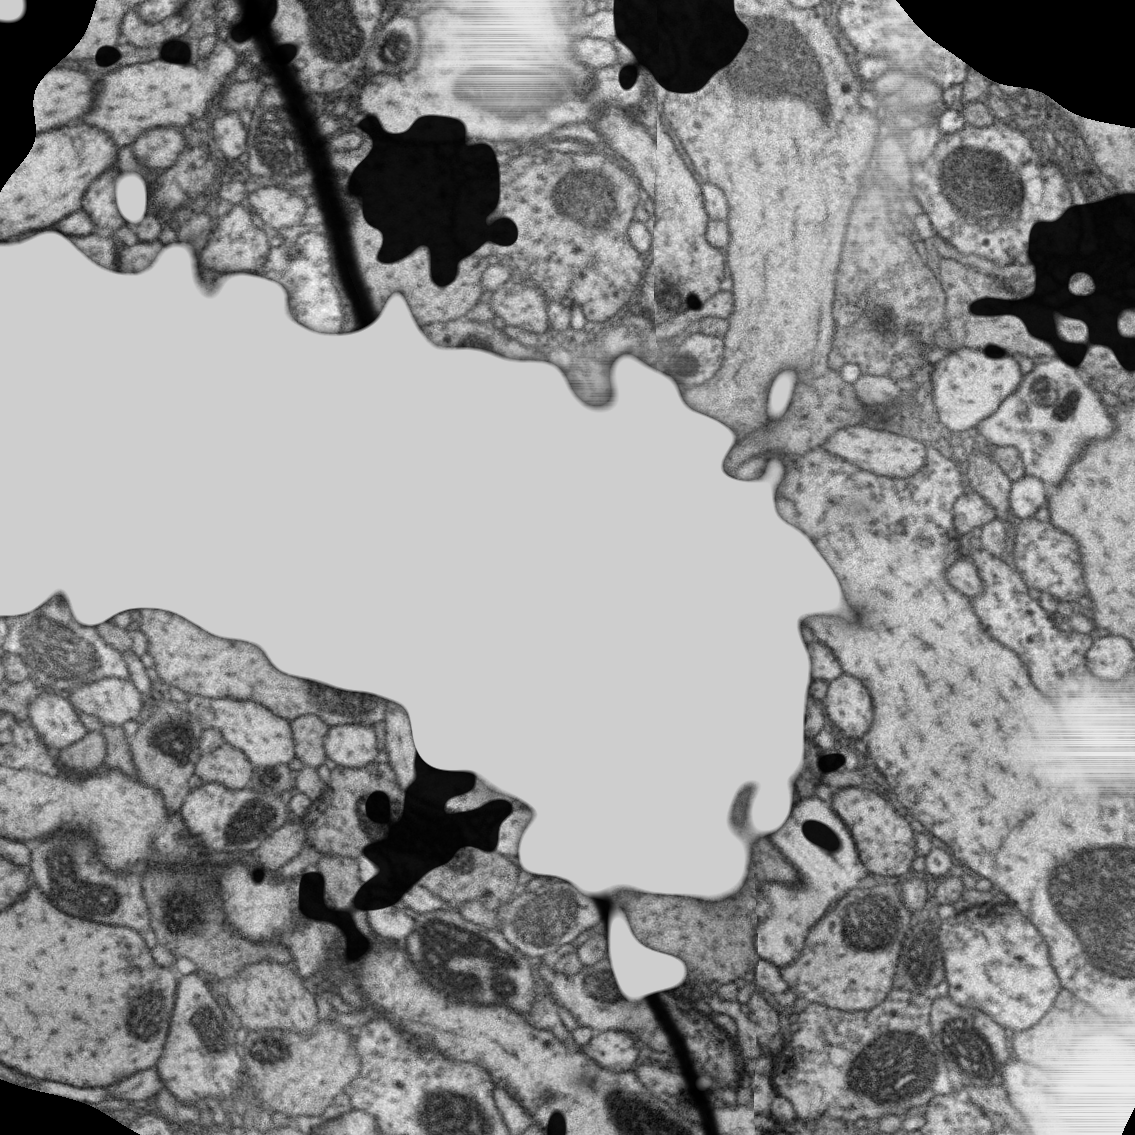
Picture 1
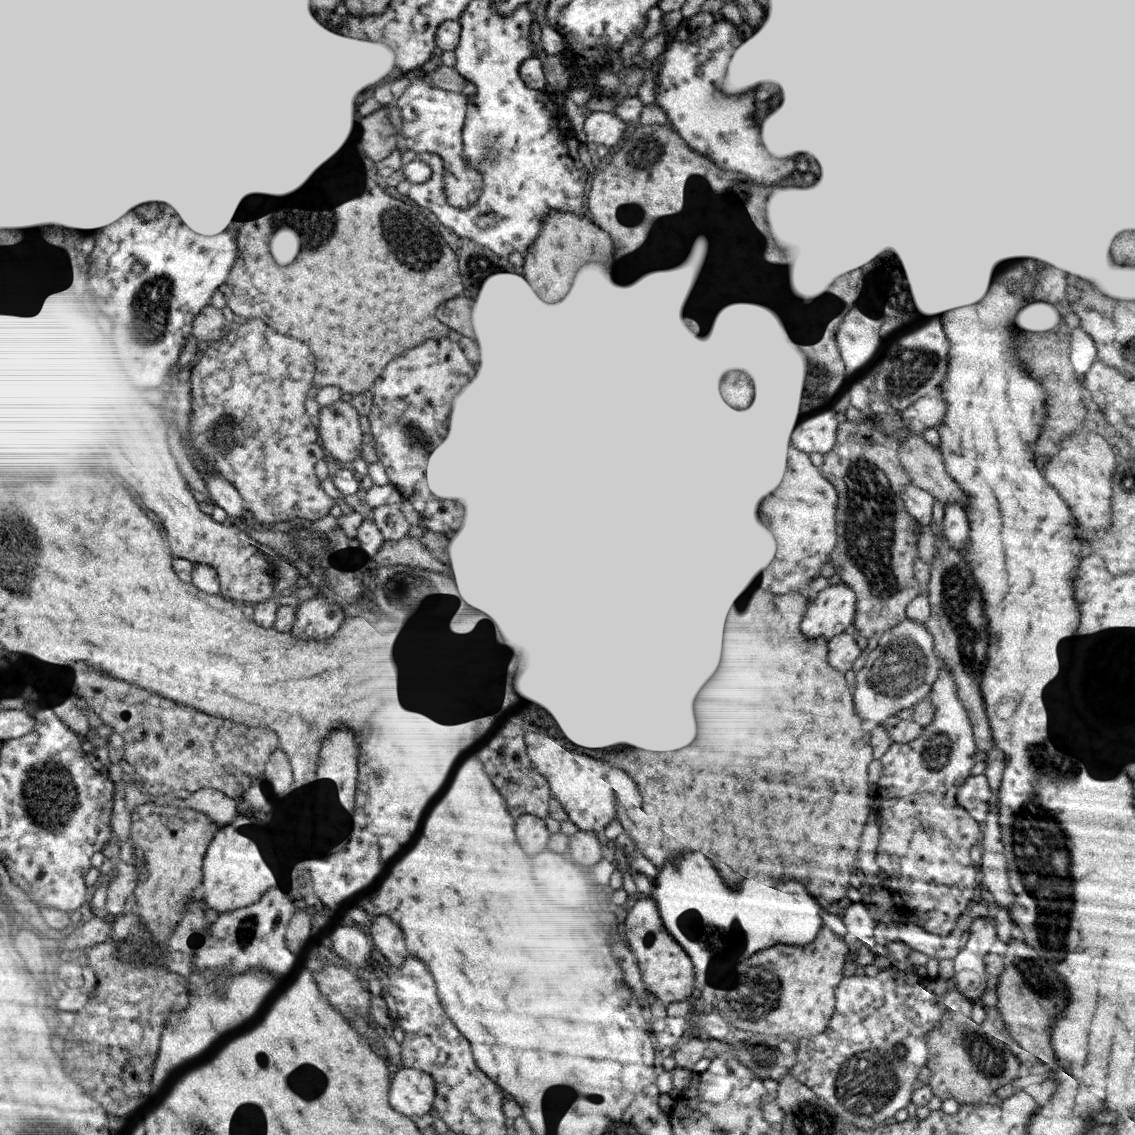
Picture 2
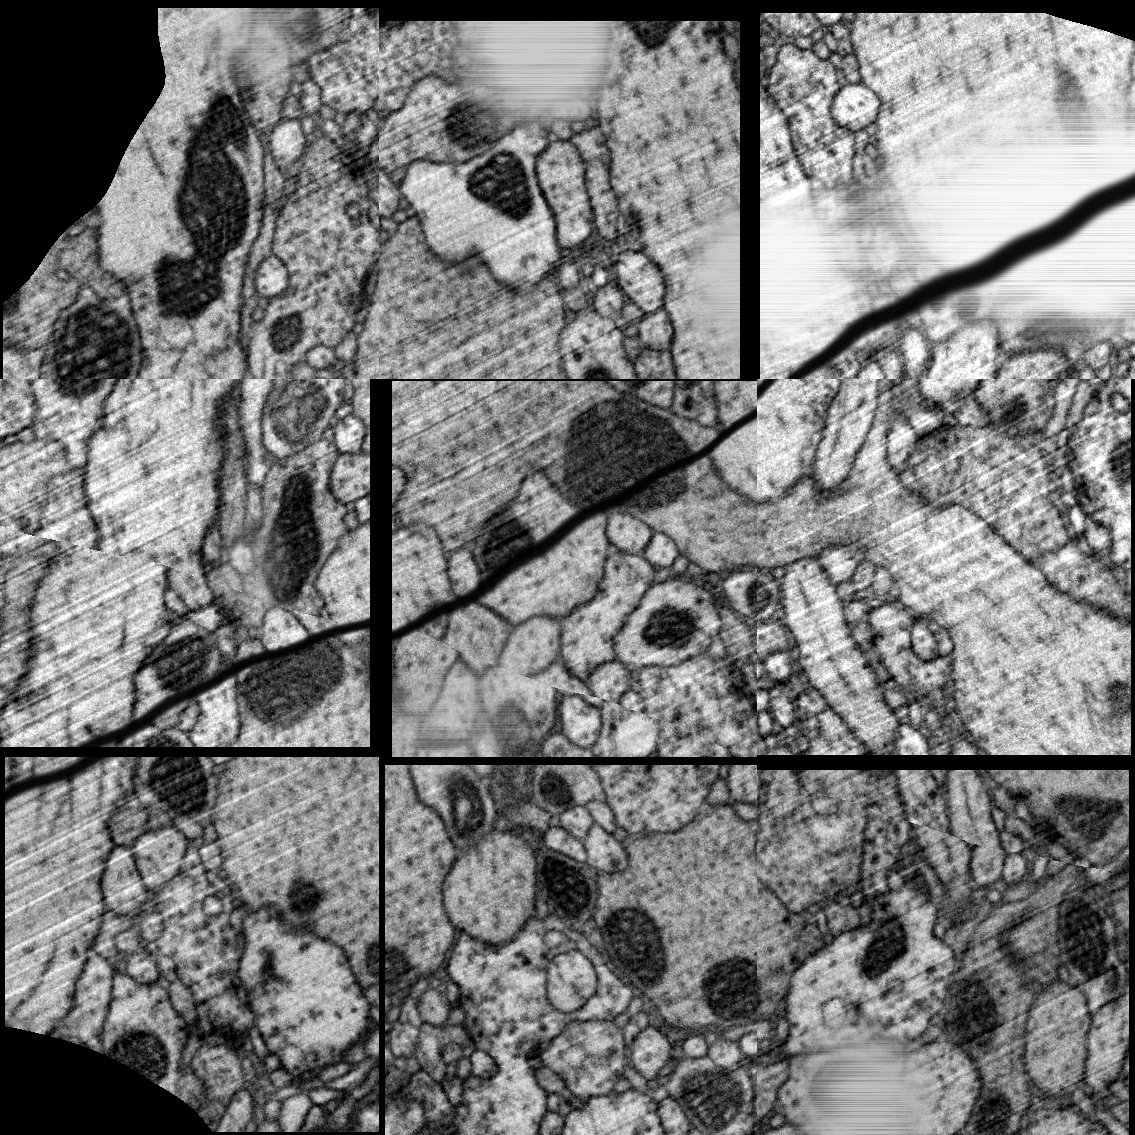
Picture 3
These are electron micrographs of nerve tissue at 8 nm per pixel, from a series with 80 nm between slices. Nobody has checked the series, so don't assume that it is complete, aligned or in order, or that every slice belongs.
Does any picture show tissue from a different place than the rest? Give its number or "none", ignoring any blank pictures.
none

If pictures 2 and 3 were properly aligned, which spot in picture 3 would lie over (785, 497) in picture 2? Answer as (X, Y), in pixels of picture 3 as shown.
(361, 593)

